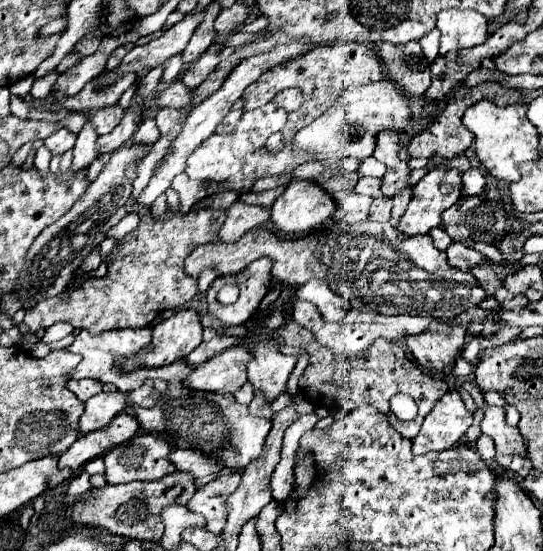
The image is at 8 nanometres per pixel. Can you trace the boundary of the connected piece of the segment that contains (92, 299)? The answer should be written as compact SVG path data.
M205 208L189 214L173 214L171 210L163 220L141 220L141 224L129 232L123 240L115 244L115 248L127 248L125 254L113 256L107 276L103 278L87 278L81 286L73 288L69 294L59 294L53 298L47 298L25 311L24 322L30 333L35 333L39 328L48 328L56 322L68 322L81 330L111 330L111 328L143 328L153 322L155 316L159 316L167 308L179 308L185 302L189 302L197 294L197 280L189 278L183 270L183 260L191 254L195 246L201 242L217 242L217 230L225 222L227 214L225 210Z

